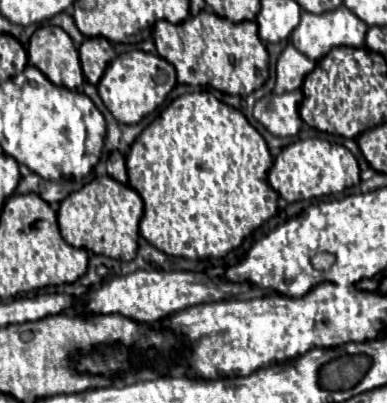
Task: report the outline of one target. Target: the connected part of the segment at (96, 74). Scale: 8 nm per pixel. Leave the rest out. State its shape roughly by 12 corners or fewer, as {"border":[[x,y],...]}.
{"border":[[102,36],[80,44],[80,64],[90,84],[98,84],[112,44]]}

